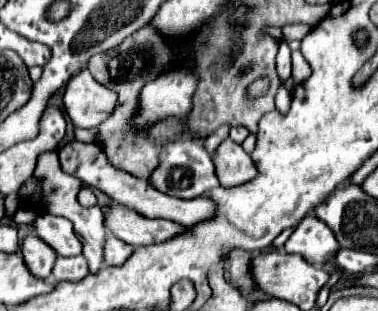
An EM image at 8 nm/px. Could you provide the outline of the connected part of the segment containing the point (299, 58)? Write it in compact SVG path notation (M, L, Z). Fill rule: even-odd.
M300 50L293 51L291 54L292 58L292 72L291 75L296 78L296 82L304 82L306 78L312 73L312 69L308 62L303 57Z

